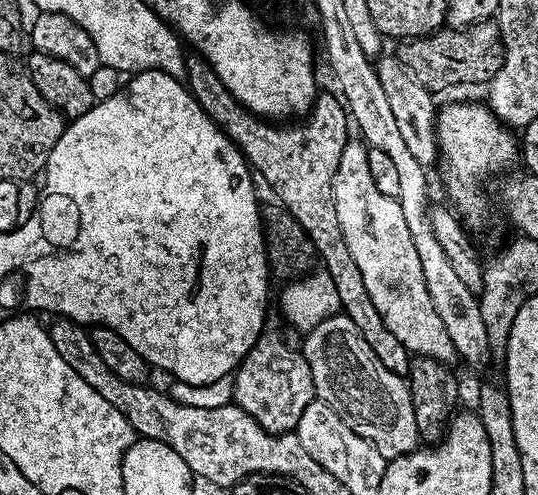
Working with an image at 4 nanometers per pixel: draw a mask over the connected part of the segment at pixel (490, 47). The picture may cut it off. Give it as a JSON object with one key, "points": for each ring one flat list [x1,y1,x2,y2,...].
{"points":[[491,19,474,25,471,29,443,27,426,37,403,40,396,56,403,69,414,76,426,89,450,89,453,85,485,86,494,78,506,58,497,20]]}

